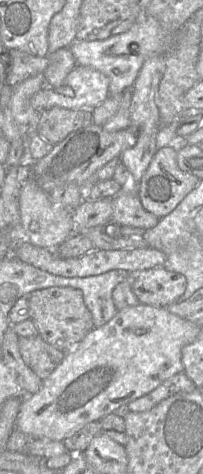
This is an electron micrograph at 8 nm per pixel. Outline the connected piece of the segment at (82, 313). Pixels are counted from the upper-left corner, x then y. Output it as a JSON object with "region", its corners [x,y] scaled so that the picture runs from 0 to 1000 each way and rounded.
{"region":[[[241,605],[133,624],[148,675],[187,707],[236,726],[315,745],[355,738],[463,692],[443,656],[424,648],[404,616],[355,605]]]}

